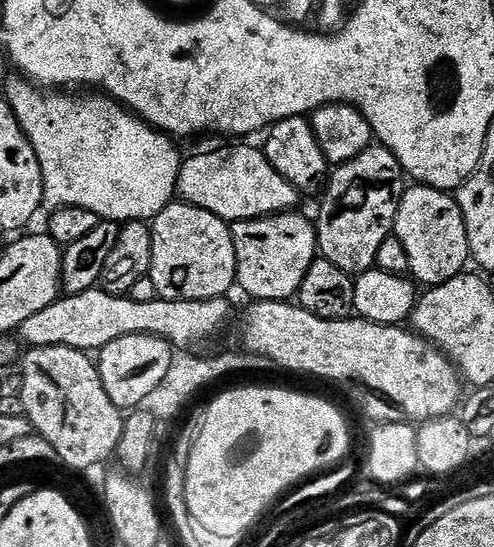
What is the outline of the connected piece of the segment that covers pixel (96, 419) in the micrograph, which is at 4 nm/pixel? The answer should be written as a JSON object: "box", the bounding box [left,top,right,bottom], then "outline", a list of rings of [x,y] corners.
{"box":[18,345,125,471],"outline":[[[51,345],[41,349],[29,348],[21,356],[18,362],[20,369],[19,397],[22,399],[24,416],[30,419],[33,430],[60,457],[61,466],[69,465],[72,469],[83,471],[94,463],[105,463],[115,454],[122,438],[123,423],[125,414],[106,395],[106,387],[102,387],[100,371],[95,360],[92,361],[87,352],[82,349],[71,349],[61,345]]]}

